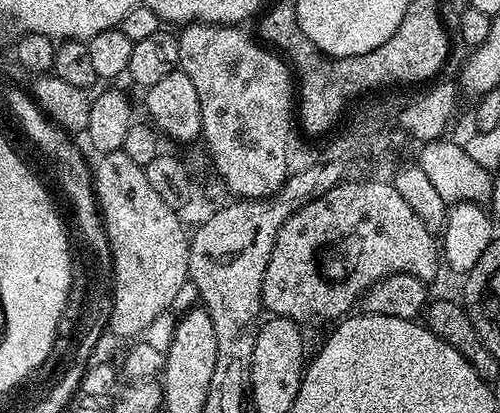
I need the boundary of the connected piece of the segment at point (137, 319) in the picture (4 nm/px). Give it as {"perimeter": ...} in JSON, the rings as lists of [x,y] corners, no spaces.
{"perimeter":[[[110,151],[96,160],[93,163],[95,199],[107,232],[114,271],[109,331],[131,341],[172,310],[175,296],[189,282],[191,240],[189,231],[179,220],[180,212],[165,205],[153,185],[149,185],[146,167],[137,165],[123,151]]]}

